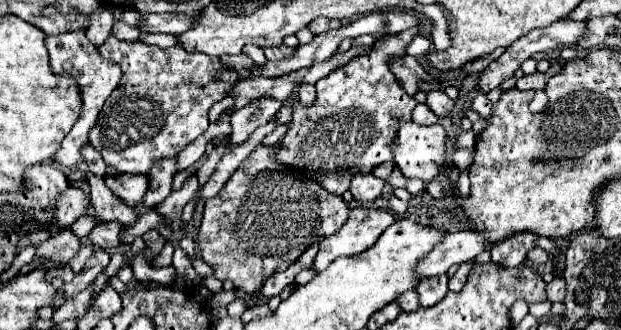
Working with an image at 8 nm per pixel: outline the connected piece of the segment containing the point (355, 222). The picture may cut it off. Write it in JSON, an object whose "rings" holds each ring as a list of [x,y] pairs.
{"rings":[[[353,208],[349,220],[335,236],[329,236],[319,244],[315,258],[315,270],[325,270],[339,256],[355,256],[371,248],[381,232],[395,222],[391,210],[385,208]]]}

